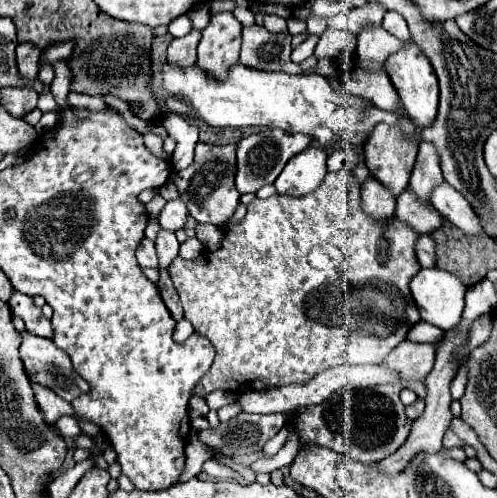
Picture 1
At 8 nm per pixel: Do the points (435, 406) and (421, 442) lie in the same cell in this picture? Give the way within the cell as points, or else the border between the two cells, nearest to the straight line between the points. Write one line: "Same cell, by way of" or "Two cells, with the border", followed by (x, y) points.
Same cell, by way of (430, 427)

